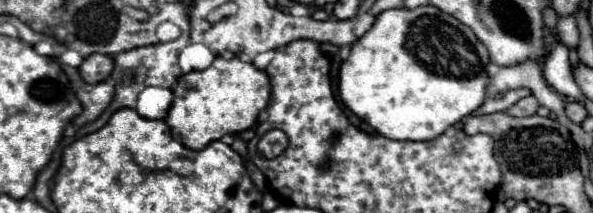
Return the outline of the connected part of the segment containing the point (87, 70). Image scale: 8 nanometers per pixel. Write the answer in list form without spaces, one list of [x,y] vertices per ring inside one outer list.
[[[91,54],[83,60],[83,64],[79,66],[79,72],[81,72],[83,80],[87,80],[87,84],[99,84],[111,74],[113,66],[115,66],[115,62],[111,56]]]

